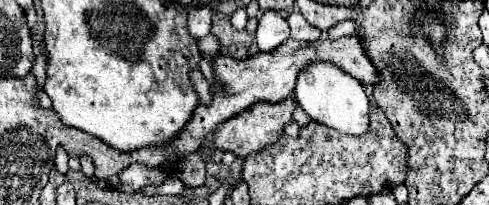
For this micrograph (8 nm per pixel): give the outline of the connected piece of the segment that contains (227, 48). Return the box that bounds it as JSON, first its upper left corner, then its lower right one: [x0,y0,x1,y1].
[212,17,254,59]

